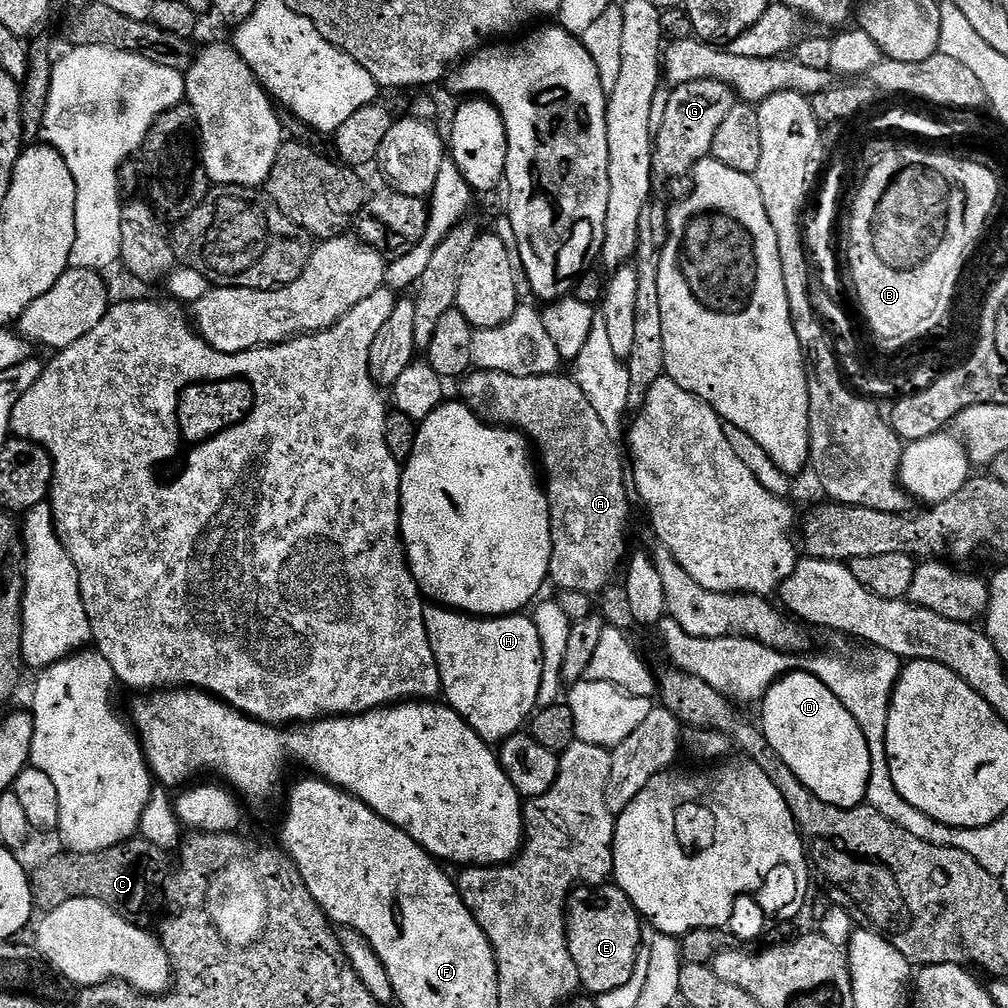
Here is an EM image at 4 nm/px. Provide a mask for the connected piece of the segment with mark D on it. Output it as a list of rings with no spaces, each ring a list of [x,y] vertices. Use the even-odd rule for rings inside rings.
[[[797,670],[789,672],[776,680],[768,691],[764,693],[763,700],[759,701],[760,720],[758,727],[763,732],[766,742],[774,746],[778,758],[790,766],[790,770],[822,802],[839,808],[858,808],[868,799],[868,783],[870,782],[870,746],[866,746],[866,734],[854,722],[850,710],[834,698],[834,694],[818,678],[809,672]]]

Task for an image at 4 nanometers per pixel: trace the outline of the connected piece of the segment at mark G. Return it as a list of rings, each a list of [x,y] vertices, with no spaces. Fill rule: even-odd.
[[[699,80],[677,84],[672,88],[670,102],[666,106],[666,114],[662,122],[655,125],[654,143],[652,146],[652,178],[653,181],[676,180],[679,176],[687,177],[695,168],[697,160],[706,160],[711,157],[714,146],[714,134],[718,134],[718,126],[726,119],[726,114],[738,103],[738,97],[730,86],[717,80]]]

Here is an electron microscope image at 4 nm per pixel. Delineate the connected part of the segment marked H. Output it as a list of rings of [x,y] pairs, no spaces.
[[[428,606],[424,609],[424,621],[426,622],[426,634],[430,638],[430,650],[434,650],[434,662],[438,662],[442,696],[448,707],[455,710],[483,740],[489,742],[503,742],[506,737],[513,736],[516,732],[521,731],[529,723],[533,713],[537,711],[538,703],[536,704],[536,699],[542,696],[542,689],[546,679],[544,674],[544,659],[542,658],[542,638],[538,638],[538,626],[535,619],[528,614],[481,618],[478,616],[469,616],[463,612],[443,606]]]

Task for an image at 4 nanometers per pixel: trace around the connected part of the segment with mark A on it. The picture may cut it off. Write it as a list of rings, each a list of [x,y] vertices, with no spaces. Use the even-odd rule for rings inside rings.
[[[472,370],[463,377],[464,385],[460,388],[459,399],[469,410],[486,424],[495,424],[502,428],[511,428],[521,432],[534,445],[535,451],[538,453],[538,464],[542,469],[542,480],[546,485],[546,495],[548,497],[548,509],[550,510],[550,530],[552,531],[552,553],[550,554],[550,566],[548,574],[551,583],[557,584],[557,589],[565,592],[586,592],[589,594],[597,594],[608,584],[608,579],[616,572],[616,567],[623,565],[626,560],[626,552],[624,556],[624,535],[628,532],[628,515],[631,514],[632,508],[628,505],[628,492],[624,489],[624,480],[626,484],[626,460],[618,449],[617,441],[610,438],[610,434],[606,434],[606,426],[602,426],[602,418],[598,418],[598,413],[594,411],[594,406],[590,406],[586,394],[582,394],[582,390],[576,384],[575,379],[571,375],[557,374],[542,377],[519,377],[517,375],[486,372]]]

